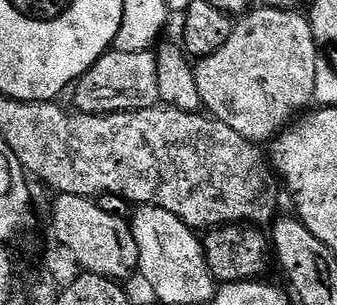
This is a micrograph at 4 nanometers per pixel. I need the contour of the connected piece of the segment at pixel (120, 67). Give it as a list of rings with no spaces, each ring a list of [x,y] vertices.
[[[110,50],[86,70],[72,92],[72,107],[92,116],[106,116],[112,112],[138,112],[154,107],[159,100],[157,57],[149,50],[133,54]]]

